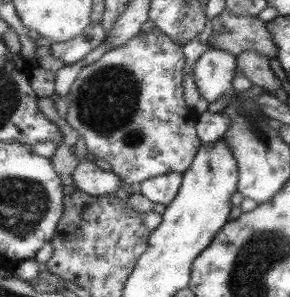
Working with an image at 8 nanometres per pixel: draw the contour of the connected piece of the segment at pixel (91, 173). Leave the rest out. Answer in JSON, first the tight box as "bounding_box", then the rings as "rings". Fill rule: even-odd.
{"bounding_box":[73,160,125,197],"rings":[[[79,160],[73,171],[73,179],[79,191],[97,197],[113,196],[125,184],[121,176],[113,171],[102,170],[96,163],[88,160]]]}

